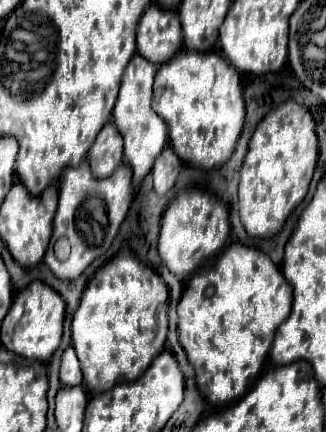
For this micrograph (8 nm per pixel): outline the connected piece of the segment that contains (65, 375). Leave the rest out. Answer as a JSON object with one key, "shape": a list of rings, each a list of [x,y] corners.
{"shape":[[[69,346],[63,352],[59,380],[61,380],[61,386],[81,386],[81,382],[83,382],[81,366],[79,366],[79,360],[77,360],[77,354],[75,354],[73,346]]]}

